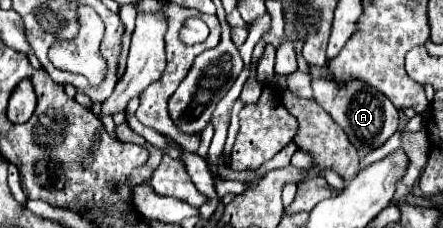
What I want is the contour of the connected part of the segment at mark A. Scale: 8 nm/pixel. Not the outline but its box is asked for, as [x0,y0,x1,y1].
[313,77,399,149]

